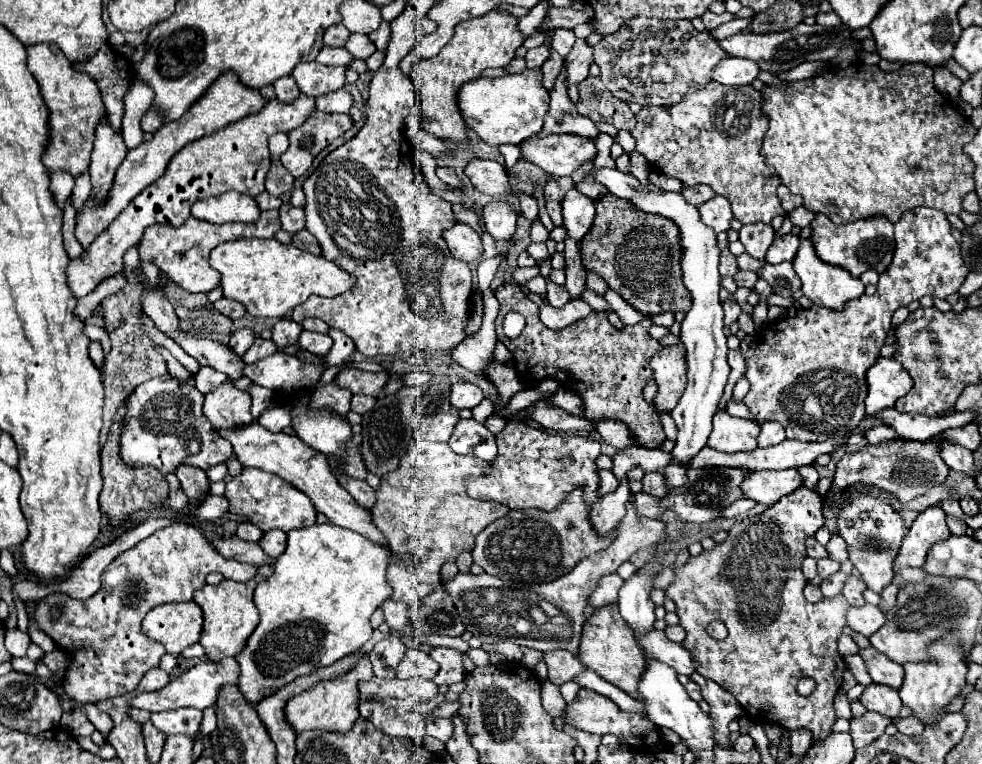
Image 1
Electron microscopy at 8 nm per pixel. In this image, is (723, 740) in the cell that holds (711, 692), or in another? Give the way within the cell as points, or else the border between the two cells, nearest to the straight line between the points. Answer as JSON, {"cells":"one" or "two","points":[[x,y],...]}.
{"cells":"one","points":[[721,716]]}

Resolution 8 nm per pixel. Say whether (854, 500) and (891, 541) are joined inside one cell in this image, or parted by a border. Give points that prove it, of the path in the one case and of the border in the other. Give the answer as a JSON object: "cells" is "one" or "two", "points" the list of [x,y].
{"cells":"one","points":[[878,506]]}

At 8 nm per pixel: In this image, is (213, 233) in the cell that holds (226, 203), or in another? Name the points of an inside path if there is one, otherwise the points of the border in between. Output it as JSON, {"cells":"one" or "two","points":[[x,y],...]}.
{"cells":"two","points":[[191,217],[198,218],[199,220],[206,220],[207,222],[212,222],[215,224],[222,224],[227,222],[251,223],[259,219],[260,211]]}

